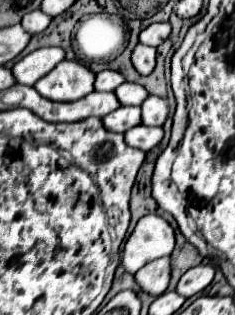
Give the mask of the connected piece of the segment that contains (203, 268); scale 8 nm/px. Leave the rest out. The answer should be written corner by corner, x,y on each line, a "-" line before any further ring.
197,265
181,277
177,285
177,293
181,293
183,297
193,297
213,281
213,275
215,275
215,269
211,265

